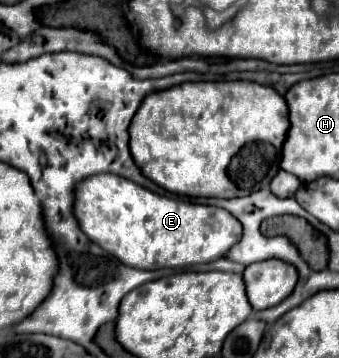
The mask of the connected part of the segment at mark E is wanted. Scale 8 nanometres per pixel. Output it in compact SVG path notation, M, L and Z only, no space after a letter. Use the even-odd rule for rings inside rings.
M111 172L93 174L77 184L73 214L79 222L79 228L89 236L91 242L101 246L105 252L113 254L127 266L141 270L187 268L195 264L207 264L223 258L229 246L233 246L233 242L239 242L241 238L241 224L227 210L165 198Z

